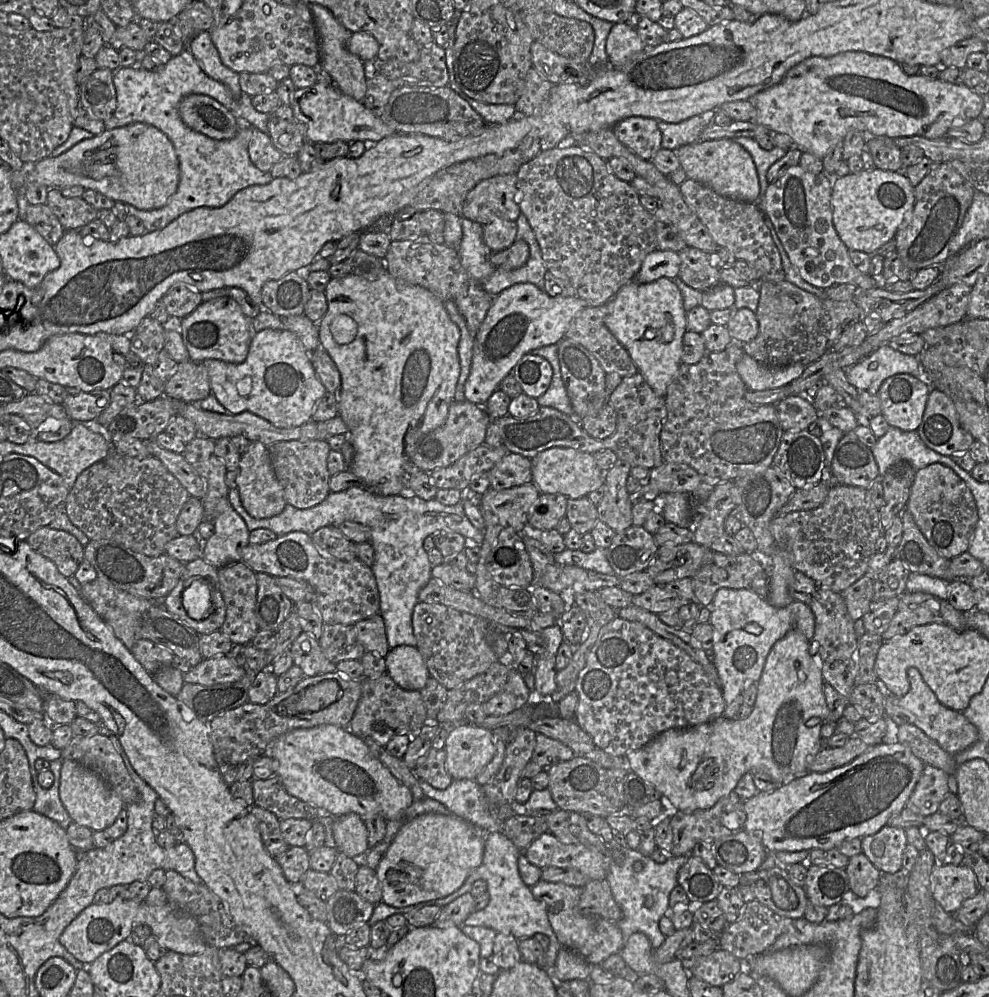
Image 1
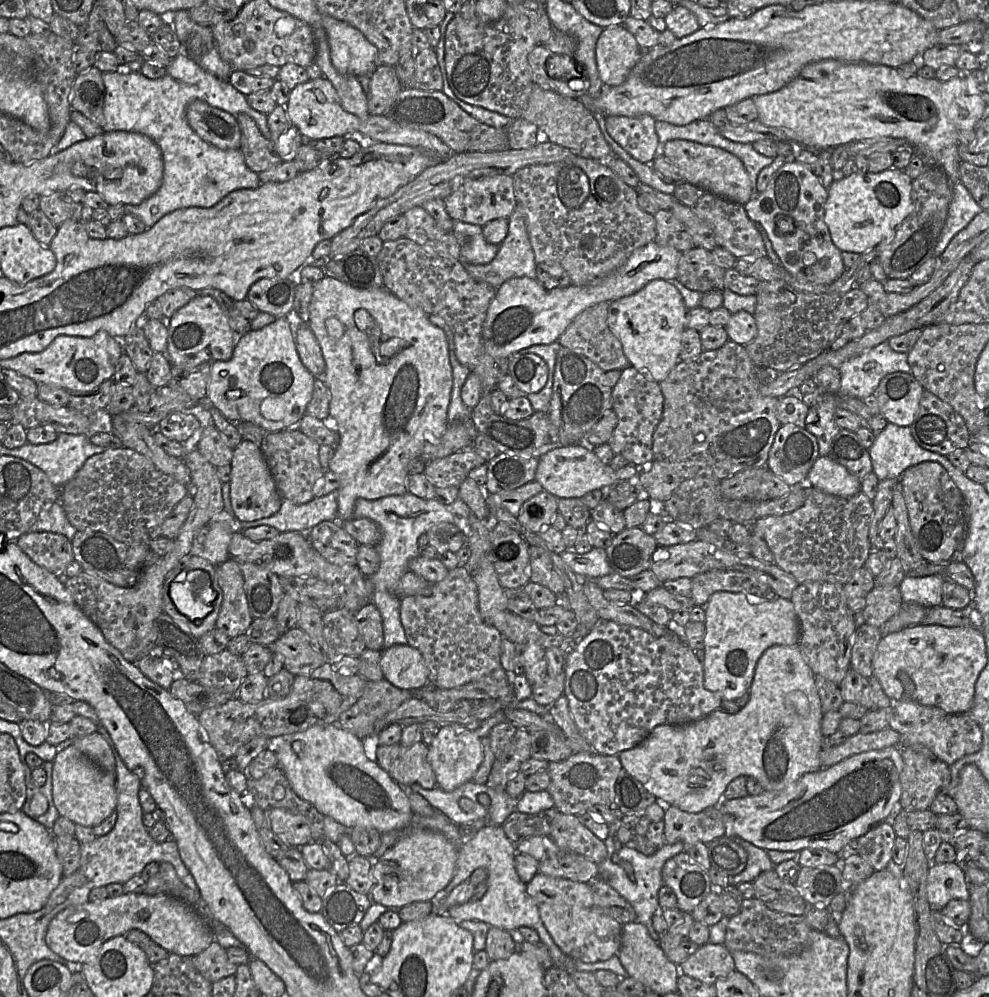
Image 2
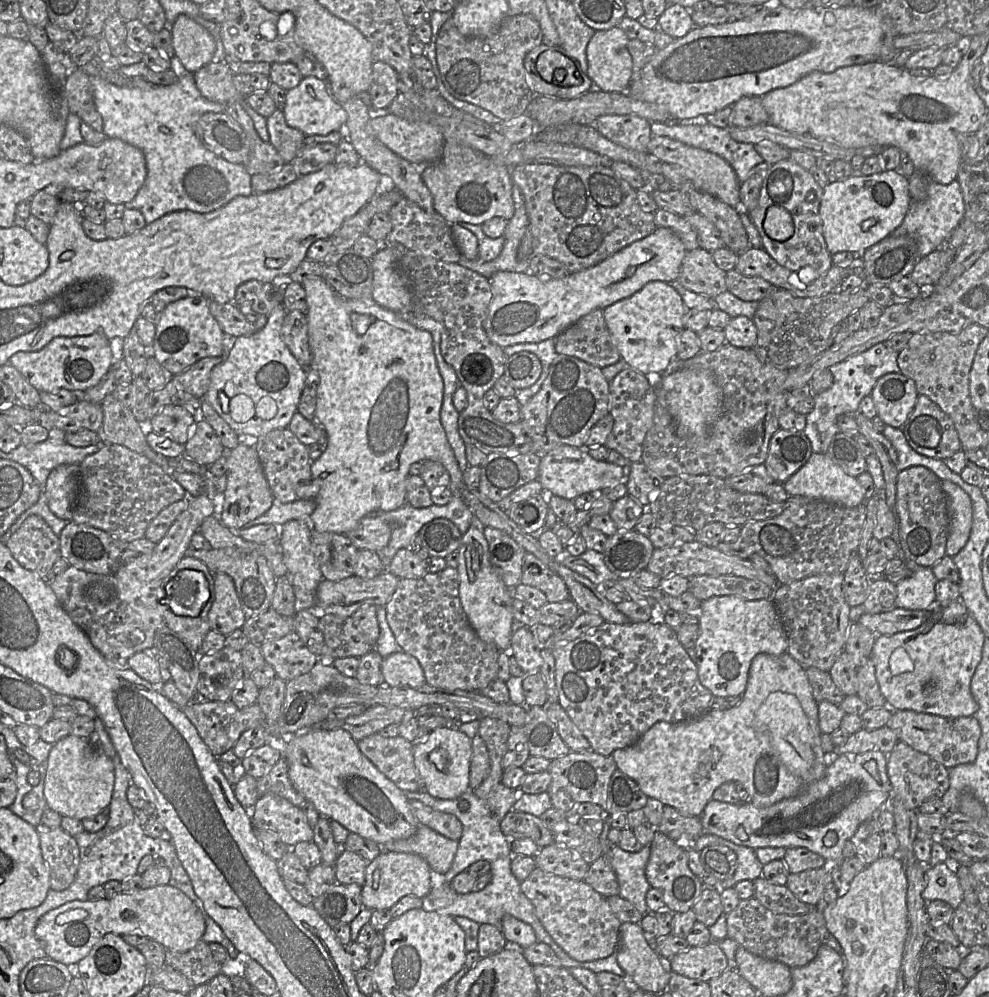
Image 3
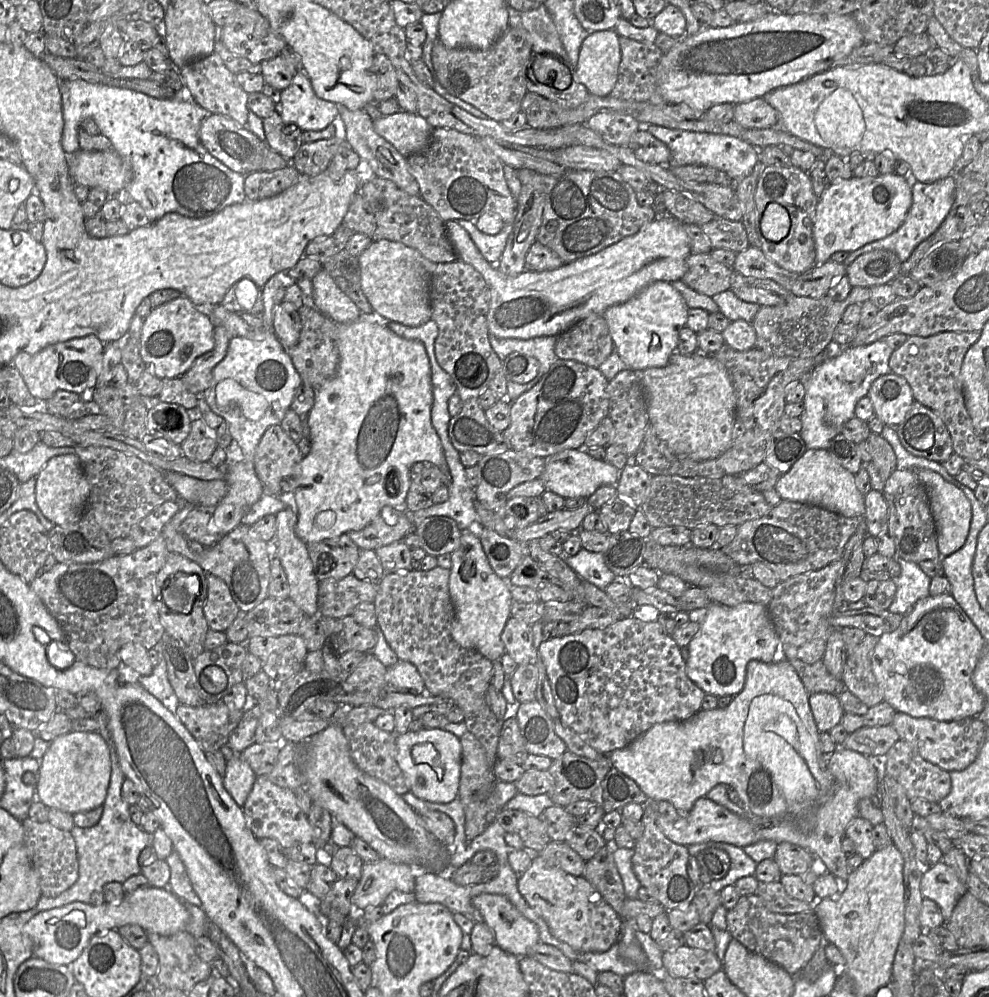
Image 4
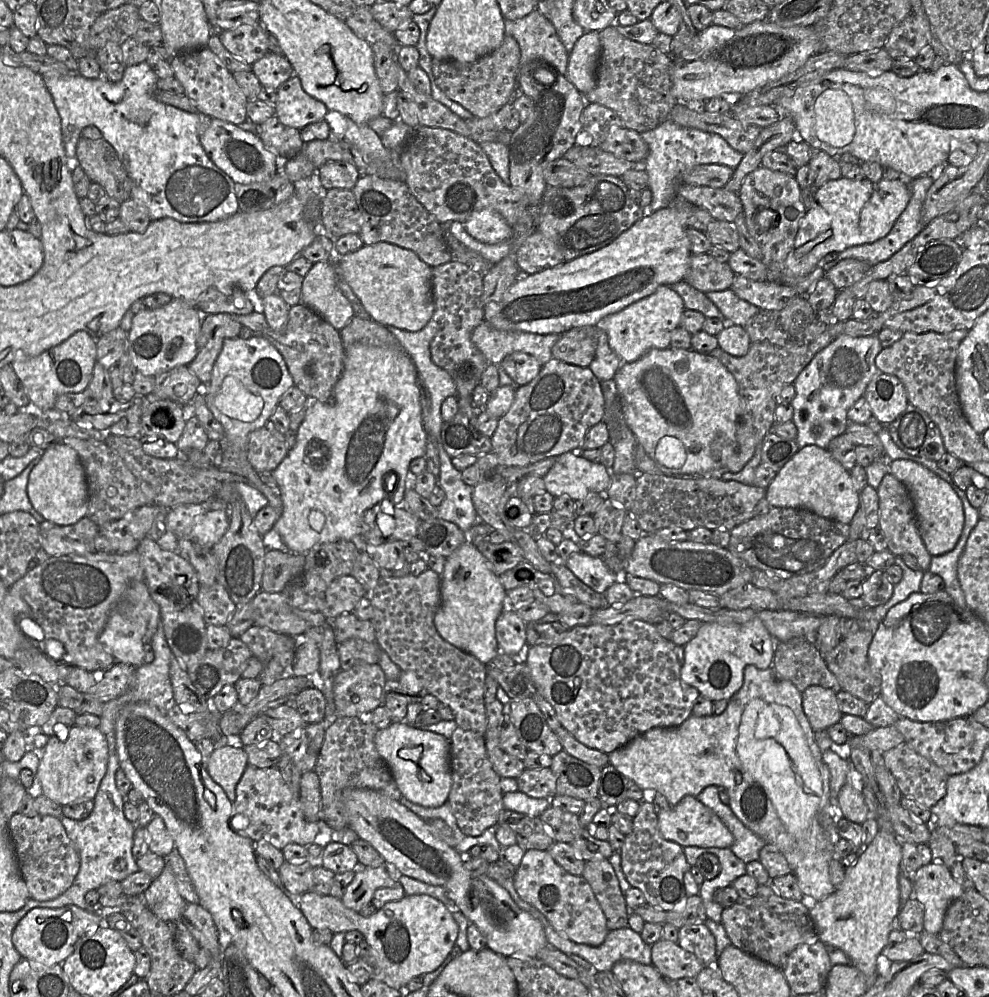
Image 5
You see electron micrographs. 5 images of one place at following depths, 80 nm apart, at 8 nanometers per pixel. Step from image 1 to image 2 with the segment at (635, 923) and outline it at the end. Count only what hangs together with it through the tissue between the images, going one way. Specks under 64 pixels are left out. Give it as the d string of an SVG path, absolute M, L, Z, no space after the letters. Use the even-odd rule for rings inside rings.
M620 822L610 824L608 837L604 840L607 848L607 858L600 865L602 878L625 898L636 912L636 922L646 926L651 938L658 943L661 935L652 925L652 918L657 910L662 910L658 902L658 892L664 886L662 869L667 860L680 852L686 851L684 843L665 843L652 855L644 855L635 849L622 844L617 837Z

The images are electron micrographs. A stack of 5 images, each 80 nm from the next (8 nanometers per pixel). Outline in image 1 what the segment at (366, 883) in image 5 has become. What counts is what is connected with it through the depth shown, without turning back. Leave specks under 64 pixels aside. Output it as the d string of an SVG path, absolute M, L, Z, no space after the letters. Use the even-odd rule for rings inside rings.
M426 813L406 821L375 869L382 886L382 902L393 907L406 907L454 893L464 884L471 872L481 865L487 833L453 813Z

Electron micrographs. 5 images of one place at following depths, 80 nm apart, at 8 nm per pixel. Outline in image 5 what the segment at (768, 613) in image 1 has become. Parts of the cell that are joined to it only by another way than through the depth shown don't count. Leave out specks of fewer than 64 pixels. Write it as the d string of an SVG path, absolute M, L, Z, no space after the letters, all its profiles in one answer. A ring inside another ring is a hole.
M755 617L742 624L720 624L718 622L704 622L699 628L699 631L697 632L697 634L686 645L684 645L684 661L681 667L681 678L687 684L695 687L699 691L700 695L705 698L708 698L712 701L721 700L721 699L729 700L741 688L743 684L744 668L747 665L754 665L755 667L759 669L766 669L772 665L775 646L779 642L781 641L776 641L771 636L769 631L764 626L763 622L758 617Z

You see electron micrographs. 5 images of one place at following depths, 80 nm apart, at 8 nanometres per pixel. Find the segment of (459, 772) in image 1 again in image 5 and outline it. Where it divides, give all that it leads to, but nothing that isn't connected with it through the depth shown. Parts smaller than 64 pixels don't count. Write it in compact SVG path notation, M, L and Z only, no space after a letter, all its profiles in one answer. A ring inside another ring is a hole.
M392 721L387 727L378 729L374 742L406 799L425 807L438 807L447 802L452 786L449 739L441 734Z

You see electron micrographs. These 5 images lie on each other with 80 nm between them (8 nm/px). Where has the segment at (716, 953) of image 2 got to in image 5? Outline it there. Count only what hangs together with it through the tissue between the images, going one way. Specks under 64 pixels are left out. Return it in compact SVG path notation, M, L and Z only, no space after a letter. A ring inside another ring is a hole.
M660 939L651 945L652 965L667 980L696 978L706 967L693 953L677 943Z

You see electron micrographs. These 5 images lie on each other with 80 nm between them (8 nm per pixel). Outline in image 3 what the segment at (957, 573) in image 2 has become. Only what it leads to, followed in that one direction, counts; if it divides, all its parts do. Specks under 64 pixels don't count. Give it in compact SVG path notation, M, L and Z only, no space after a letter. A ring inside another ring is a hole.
M913 466L900 471L896 481L895 521L898 518L899 547L905 560L931 568L938 580L959 583L960 575L952 556L946 555L949 535L947 497L941 480L924 466Z

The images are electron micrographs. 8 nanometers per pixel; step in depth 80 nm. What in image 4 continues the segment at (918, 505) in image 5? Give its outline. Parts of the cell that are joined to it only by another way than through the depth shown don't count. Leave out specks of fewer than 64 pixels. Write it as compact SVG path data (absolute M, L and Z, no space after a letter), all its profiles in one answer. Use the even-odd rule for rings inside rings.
M909 469L909 470L914 470L918 479L924 485L924 487L928 492L930 508L936 526L938 549L941 554L941 557L949 556L950 554L959 550L967 540L970 529L970 523L972 519L972 508L970 501L960 488L946 481L938 473L928 469Z

